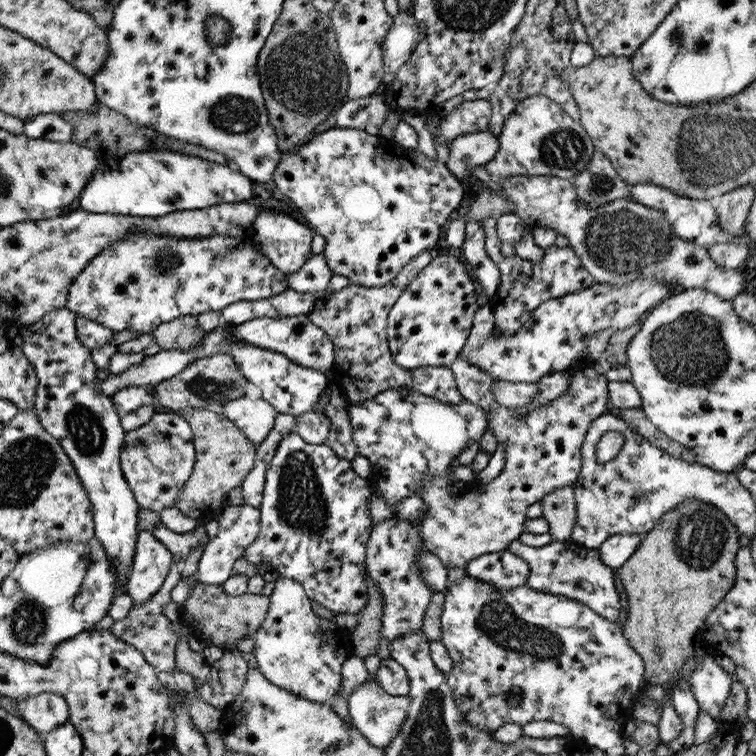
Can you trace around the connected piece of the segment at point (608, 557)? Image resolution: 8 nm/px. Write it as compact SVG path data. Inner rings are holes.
M613 534L596 549L601 562L612 569L618 569L631 554L635 553L641 534Z

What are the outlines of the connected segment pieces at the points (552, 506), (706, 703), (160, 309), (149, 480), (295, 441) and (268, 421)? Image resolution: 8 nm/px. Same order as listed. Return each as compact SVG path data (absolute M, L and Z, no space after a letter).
M573 485L549 491L537 503L541 506L541 517L549 525L553 542L569 539L575 517Z
M711 655L700 657L693 671L685 677L689 690L698 707L715 720L720 719L720 710L730 690L731 682L737 682L736 674L723 671L711 658Z
M133 229L115 241L113 246L91 258L83 271L69 285L65 309L97 322L114 333L121 330L151 333L158 325L175 317L197 317L206 311L221 311L238 301L270 298L288 289L286 276L271 266L259 250L253 250L250 239L225 235L182 238L153 235Z
M156 411L145 424L124 431L123 444L119 451L119 462L125 482L133 493L138 508L159 512L177 502L177 495L191 475L196 460L194 443L189 423L178 412Z
M298 434L285 435L276 446L265 471L263 497L259 503L260 528L257 537L241 554L241 559L271 566L279 576L297 581L306 597L333 613L356 614L367 601L364 571L366 543L371 532L369 497L371 488L351 470L350 461L338 457L324 442L307 444Z
M246 397L225 402L218 413L233 422L241 430L241 434L255 445L267 436L276 414L265 400L249 400Z

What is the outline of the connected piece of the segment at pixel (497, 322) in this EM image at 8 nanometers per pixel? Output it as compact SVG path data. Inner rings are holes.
M485 218L481 222L484 234L484 249L500 273L500 284L491 299L490 313L497 336L510 336L522 328L523 322L541 302L560 298L588 288L594 281L580 266L579 257L567 245L556 247L554 244L543 249L543 257L538 262L515 259L500 253L500 242L496 236L495 218Z

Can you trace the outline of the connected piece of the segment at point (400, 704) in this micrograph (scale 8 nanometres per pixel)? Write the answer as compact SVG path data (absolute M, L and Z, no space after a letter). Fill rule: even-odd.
M365 680L355 686L355 689L351 689L346 702L353 727L367 739L370 746L379 747L381 750L386 750L391 739L395 737L395 733L399 731L401 722L407 713L407 707L409 707L407 695L398 697L385 694L385 691L376 682L370 680Z

